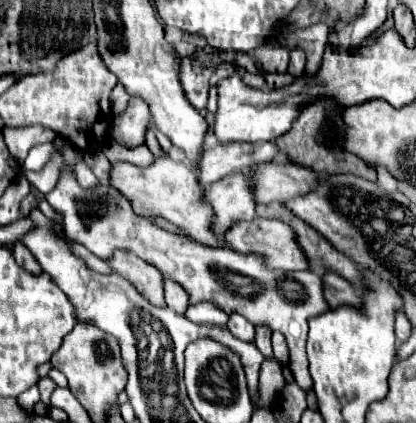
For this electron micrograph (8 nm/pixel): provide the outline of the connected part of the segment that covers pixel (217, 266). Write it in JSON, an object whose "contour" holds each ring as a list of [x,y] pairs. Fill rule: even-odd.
{"contour":[[[69,142],[61,151],[66,168],[60,174],[56,188],[48,194],[48,204],[62,214],[62,230],[68,240],[74,240],[94,252],[98,258],[106,260],[108,254],[120,248],[128,248],[136,256],[142,256],[146,262],[156,266],[164,278],[178,282],[190,298],[190,304],[212,302],[226,314],[238,312],[254,326],[266,326],[272,332],[282,332],[286,336],[292,360],[290,370],[296,384],[308,392],[312,390],[312,378],[308,372],[306,360],[306,334],[308,320],[328,310],[328,304],[322,294],[322,280],[312,270],[302,270],[294,274],[284,274],[280,270],[268,270],[262,264],[262,258],[256,254],[238,254],[230,248],[210,248],[200,242],[194,242],[184,236],[176,236],[168,230],[158,228],[154,222],[136,216],[130,202],[108,184],[102,184],[92,190],[80,188],[72,165],[82,158],[82,152]],[[286,282],[298,282],[298,300],[290,298],[290,292],[296,288],[286,288]]]}

